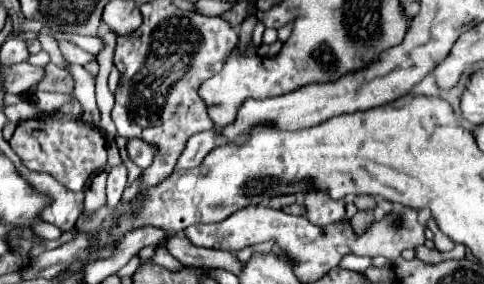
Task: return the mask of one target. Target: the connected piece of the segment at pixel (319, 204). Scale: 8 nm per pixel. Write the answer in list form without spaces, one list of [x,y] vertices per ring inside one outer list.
[[[309,190],[309,194],[301,198],[301,204],[305,206],[305,218],[317,226],[345,218],[345,200],[329,198],[327,190]]]

